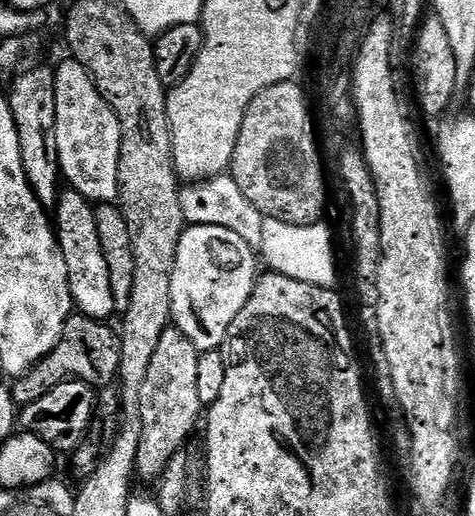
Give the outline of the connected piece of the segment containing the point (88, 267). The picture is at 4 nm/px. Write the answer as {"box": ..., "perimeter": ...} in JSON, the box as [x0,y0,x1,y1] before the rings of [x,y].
{"box":[55,189,116,320],"perimeter":[[[72,189],[62,190],[55,208],[55,230],[63,261],[67,261],[67,281],[74,308],[89,319],[112,320],[116,307],[111,293],[111,275],[107,273],[107,261],[103,261],[103,245],[95,225],[94,204],[83,197],[83,193]]]}

